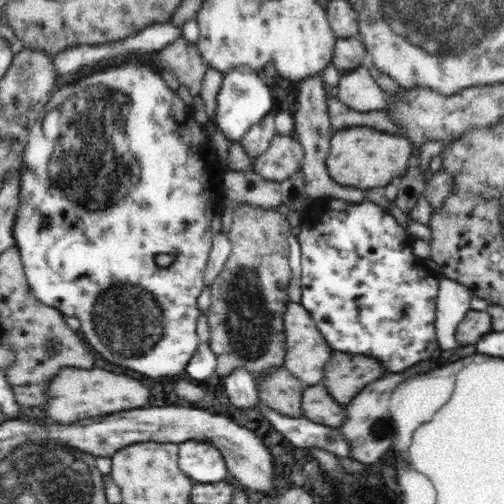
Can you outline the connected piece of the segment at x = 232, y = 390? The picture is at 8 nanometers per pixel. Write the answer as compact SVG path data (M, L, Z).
M236 369L223 379L225 392L229 397L230 406L239 409L252 409L262 402L259 398L257 383L249 376L246 369Z

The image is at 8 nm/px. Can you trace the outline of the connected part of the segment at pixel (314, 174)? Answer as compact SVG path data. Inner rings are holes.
M317 74L300 81L300 94L297 96L299 102L298 110L295 112L295 130L297 140L303 146L304 158L301 162L302 177L304 177L304 207L310 207L314 202L332 198L350 202L362 202L365 192L353 187L342 187L330 176L326 166L326 159L330 152L331 136L335 133L330 121L330 107L327 97L330 90L324 88L323 76Z

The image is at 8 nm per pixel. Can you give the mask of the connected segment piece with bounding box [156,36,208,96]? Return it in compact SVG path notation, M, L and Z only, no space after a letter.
M183 36L174 41L174 44L166 46L156 54L156 64L158 68L163 70L170 68L179 79L180 83L190 89L192 96L201 92L202 80L206 74L207 65L203 61L203 57L199 55L198 44L192 44Z

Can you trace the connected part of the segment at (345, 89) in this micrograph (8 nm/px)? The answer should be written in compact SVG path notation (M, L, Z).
M366 68L342 74L338 87L333 92L352 111L369 112L390 108L390 96L380 89Z

